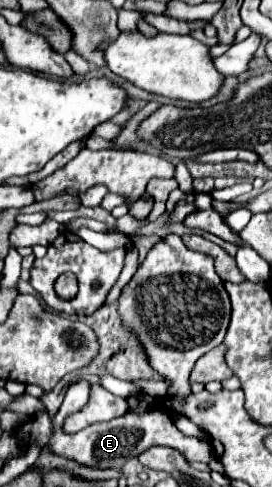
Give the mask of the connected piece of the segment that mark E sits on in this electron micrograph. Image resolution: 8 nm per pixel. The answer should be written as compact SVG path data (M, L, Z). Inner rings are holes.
M89 381L73 383L69 387L69 391L65 395L65 401L63 401L53 421L49 421L47 411L45 413L37 413L25 425L21 425L21 429L17 429L17 437L23 441L23 445L31 445L31 443L49 445L55 453L61 453L61 455L73 457L73 459L77 459L81 463L97 465L97 467L121 467L127 459L137 457L139 453L143 453L145 449L149 449L153 445L165 445L165 447L179 449L189 463L191 461L210 463L215 459L210 443L203 443L197 437L183 435L175 427L171 415L165 409L161 409L161 407L149 409L143 415L125 413L121 417L115 417L113 421L99 421L99 423L91 423L89 427L85 427L85 429L81 429L77 433L65 433L63 431L63 423L65 423L66 417L76 412L76 410L81 410L87 404L89 393L91 393L91 383Z

